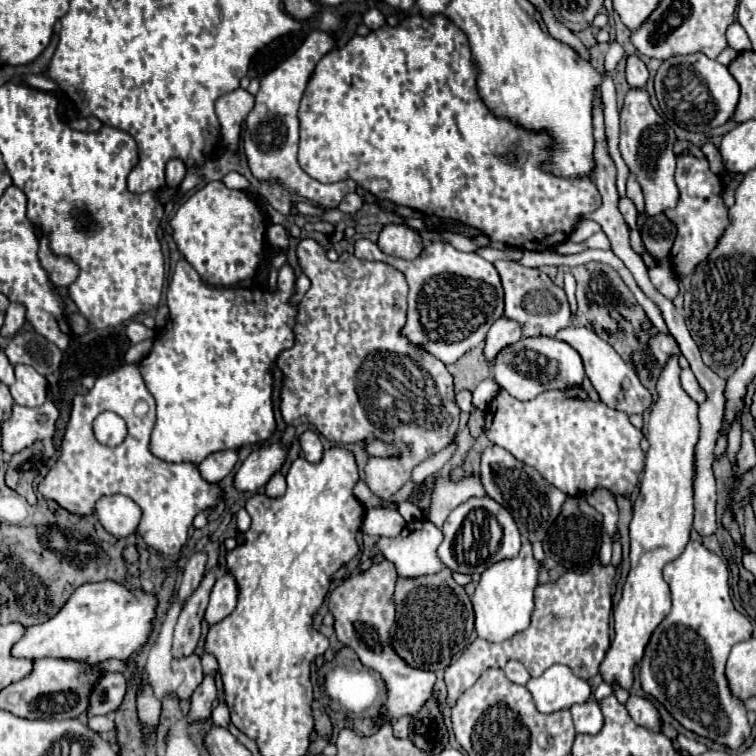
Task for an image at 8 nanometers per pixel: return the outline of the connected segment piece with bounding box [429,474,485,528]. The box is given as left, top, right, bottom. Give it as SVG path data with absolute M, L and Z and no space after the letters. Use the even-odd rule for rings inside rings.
M465 476L461 482L453 480L437 480L431 492L429 504L429 520L441 528L447 516L467 498L471 496L485 496L483 486L479 484L479 476Z

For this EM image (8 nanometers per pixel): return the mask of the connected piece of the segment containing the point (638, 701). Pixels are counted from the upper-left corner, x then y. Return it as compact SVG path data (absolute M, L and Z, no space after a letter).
M629 696L627 700L627 712L631 714L631 718L651 730L651 732L661 732L661 724L659 724L659 710L655 708L653 702L649 702L647 698L639 698L639 696Z

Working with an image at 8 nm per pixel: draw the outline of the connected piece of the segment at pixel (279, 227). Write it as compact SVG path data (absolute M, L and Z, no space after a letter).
M271 224L267 228L267 240L269 240L269 244L273 244L277 248L287 248L289 242L291 242L289 232L287 232L287 228L283 224Z

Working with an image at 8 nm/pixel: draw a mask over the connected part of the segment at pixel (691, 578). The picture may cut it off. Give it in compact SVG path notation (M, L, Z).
M691 540L685 552L677 560L665 566L663 578L671 588L673 608L669 616L657 626L657 630L653 632L645 648L643 662L639 664L641 686L647 694L657 698L681 726L685 726L687 730L699 736L705 736L713 742L719 742L727 748L737 750L747 740L747 736L751 736L751 726L747 722L747 712L743 702L731 696L731 690L725 678L725 662L733 644L751 638L753 626L743 614L739 614L733 608L731 594L729 594L727 564L719 556L715 556L711 550L707 550L701 542Z

